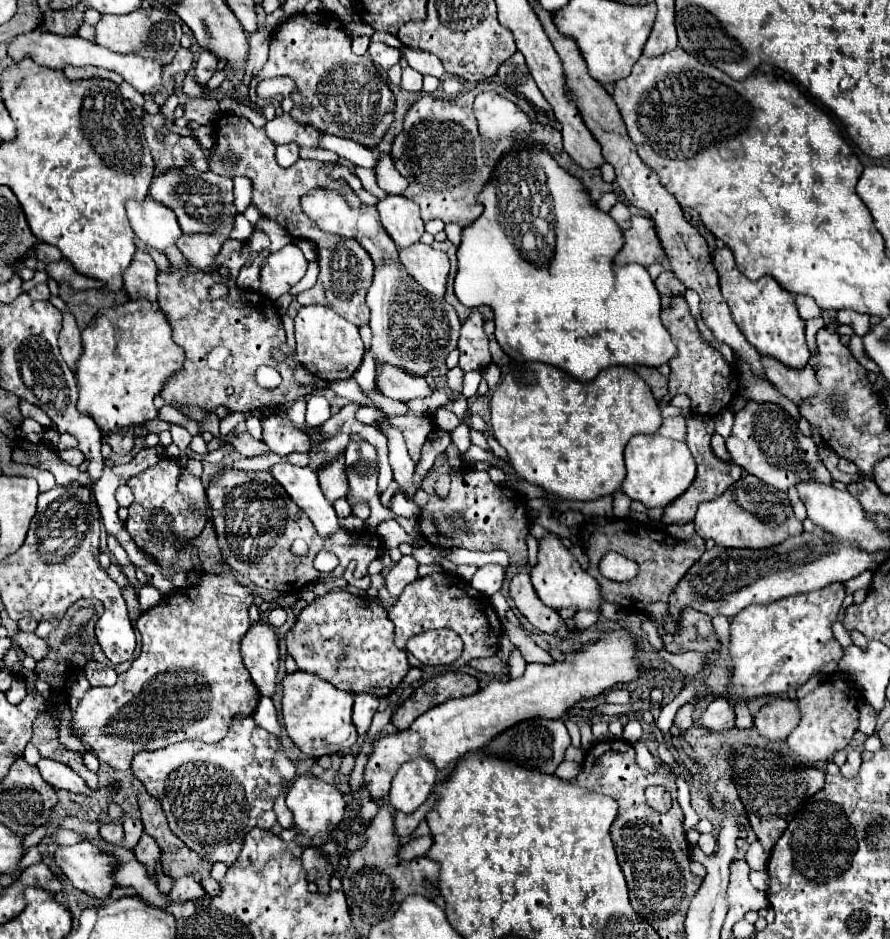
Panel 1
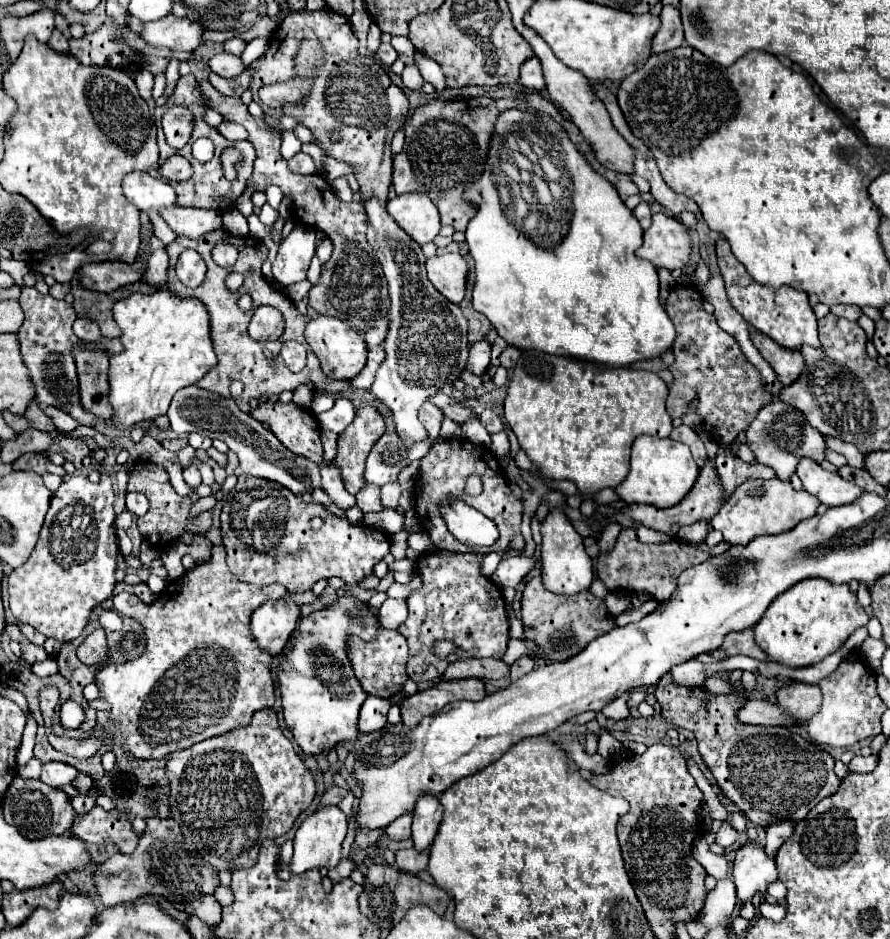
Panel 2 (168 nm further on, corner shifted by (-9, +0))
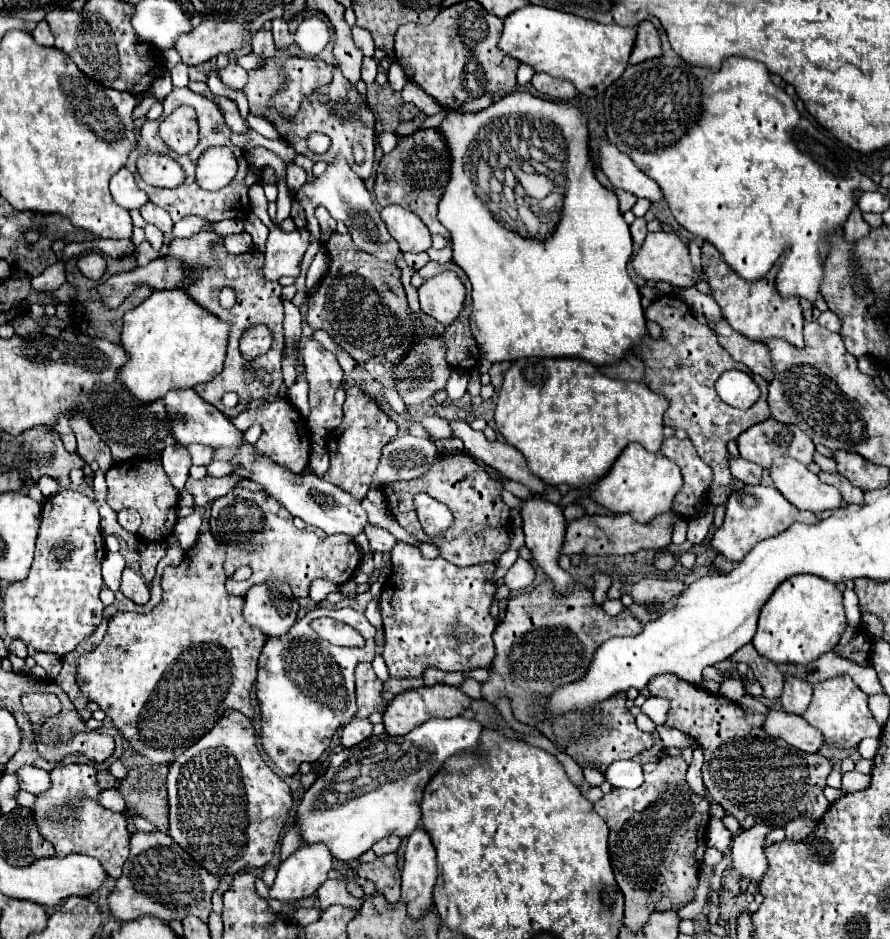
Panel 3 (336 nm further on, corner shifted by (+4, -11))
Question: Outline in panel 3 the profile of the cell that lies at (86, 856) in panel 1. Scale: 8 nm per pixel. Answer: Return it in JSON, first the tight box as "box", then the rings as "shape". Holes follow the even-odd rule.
{"box":[108,831,218,923],"shape":[[[140,831],[140,835],[130,837],[130,857],[124,863],[122,877],[116,879],[116,889],[108,895],[108,909],[110,915],[120,921],[132,921],[144,915],[152,915],[162,921],[182,921],[186,915],[196,915],[206,923],[212,911],[212,891],[218,883],[218,877],[194,863],[192,857],[166,833]]]}

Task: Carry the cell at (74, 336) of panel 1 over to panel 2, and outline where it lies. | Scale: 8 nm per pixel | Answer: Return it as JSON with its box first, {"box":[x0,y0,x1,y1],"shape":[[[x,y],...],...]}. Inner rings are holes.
{"box":[75,346,113,422],"shape":[[[75,346],[75,364],[79,374],[81,406],[95,414],[101,422],[111,422],[113,408],[109,404],[109,358],[103,352],[89,352]]]}

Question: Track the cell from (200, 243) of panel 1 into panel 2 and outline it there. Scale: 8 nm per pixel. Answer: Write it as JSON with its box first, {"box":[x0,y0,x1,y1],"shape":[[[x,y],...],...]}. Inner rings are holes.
{"box":[161,206,221,238],"shape":[[[173,206],[161,208],[161,216],[179,236],[201,238],[203,234],[221,228],[221,214],[215,210]]]}

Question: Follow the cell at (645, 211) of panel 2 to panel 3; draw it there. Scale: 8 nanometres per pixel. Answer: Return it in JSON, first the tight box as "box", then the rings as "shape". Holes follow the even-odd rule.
{"box":[630,219,646,249],"shape":[[[634,219],[634,223],[630,225],[630,233],[632,233],[632,239],[634,239],[634,249],[638,249],[646,237],[646,221],[644,219]]]}

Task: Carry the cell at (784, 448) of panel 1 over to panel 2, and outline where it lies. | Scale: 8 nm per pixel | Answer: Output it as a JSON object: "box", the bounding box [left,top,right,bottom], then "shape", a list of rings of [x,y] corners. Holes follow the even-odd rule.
{"box":[747,400,825,480],"shape":[[[779,400],[767,404],[757,414],[757,418],[753,420],[753,424],[747,430],[747,446],[755,452],[757,462],[771,466],[777,472],[777,478],[781,478],[781,480],[789,480],[789,476],[797,468],[797,462],[803,456],[809,456],[811,460],[817,460],[817,462],[825,460],[823,434],[807,422],[803,412],[799,412],[797,408],[793,408],[785,402],[779,402]],[[799,434],[801,434],[801,440],[799,440]]]}

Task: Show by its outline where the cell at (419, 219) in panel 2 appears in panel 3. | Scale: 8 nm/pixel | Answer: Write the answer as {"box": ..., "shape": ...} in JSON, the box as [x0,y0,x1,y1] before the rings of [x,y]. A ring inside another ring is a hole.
{"box":[380,205,432,253],"shape":[[[388,205],[380,211],[382,221],[386,223],[390,235],[398,241],[402,251],[420,253],[428,251],[432,245],[432,237],[428,227],[424,227],[422,219],[416,217],[412,211],[400,205]]]}

